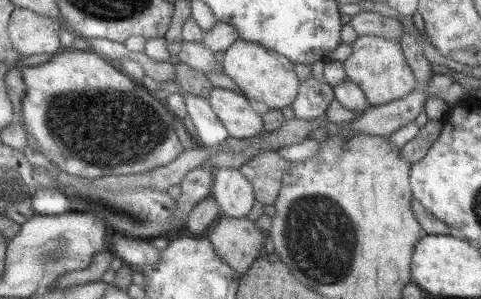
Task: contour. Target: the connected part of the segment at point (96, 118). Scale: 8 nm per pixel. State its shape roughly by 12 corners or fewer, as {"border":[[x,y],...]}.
{"border":[[100,55],[18,67],[24,129],[96,179],[183,152],[172,114]]}

